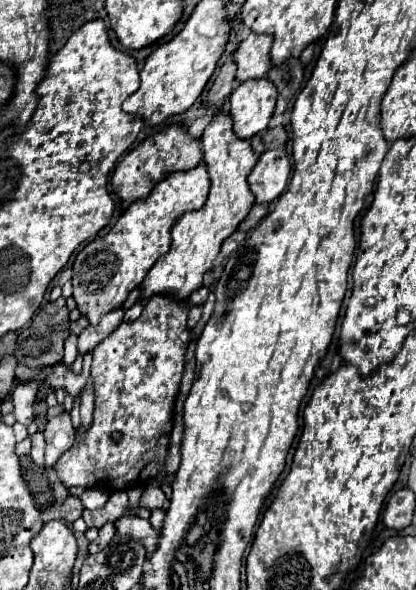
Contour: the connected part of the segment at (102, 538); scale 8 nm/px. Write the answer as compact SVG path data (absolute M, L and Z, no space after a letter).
M105 523L105 525L99 529L99 537L89 545L89 553L97 553L97 551L101 551L101 549L113 539L113 535L115 535L115 527L113 527L113 523Z

